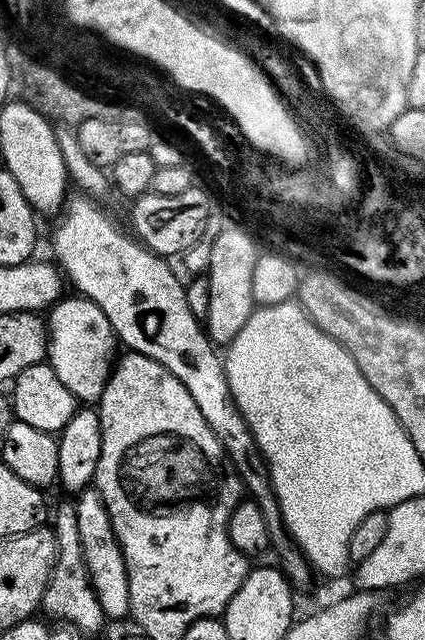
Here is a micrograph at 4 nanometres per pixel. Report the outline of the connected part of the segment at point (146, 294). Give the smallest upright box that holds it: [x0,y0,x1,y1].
[52,195,311,587]

